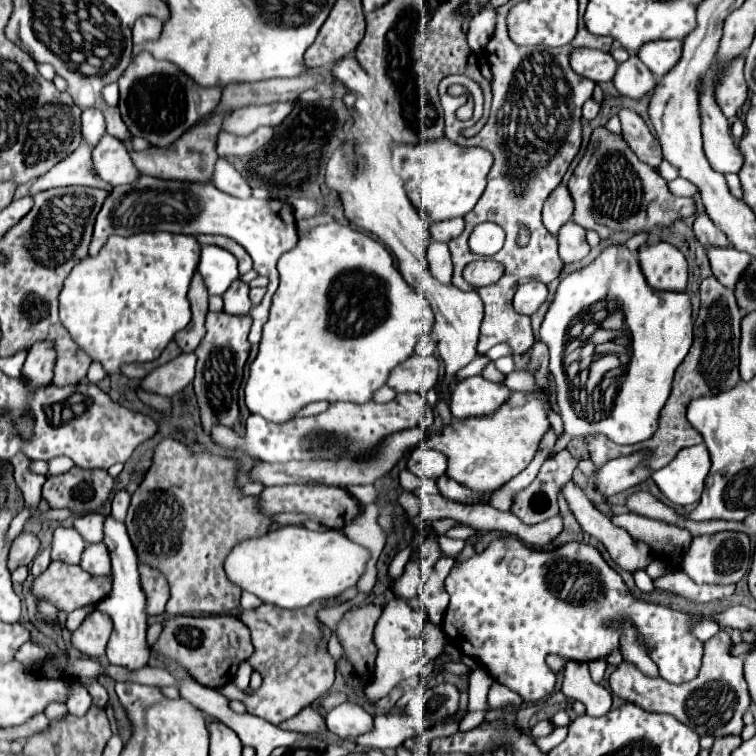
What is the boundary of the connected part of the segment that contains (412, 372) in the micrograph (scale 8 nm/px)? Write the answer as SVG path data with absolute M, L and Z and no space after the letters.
M412 356L412 358L400 362L400 366L396 366L396 370L392 370L386 386L390 386L396 392L420 392L422 394L422 392L434 388L436 380L438 380L436 358L434 356L428 356L428 358Z

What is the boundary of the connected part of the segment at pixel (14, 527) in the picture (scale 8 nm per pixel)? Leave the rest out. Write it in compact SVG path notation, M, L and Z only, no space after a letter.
M25 505L24 509L13 518L7 533L8 543L12 543L15 537L22 532L31 515L32 510L30 506Z

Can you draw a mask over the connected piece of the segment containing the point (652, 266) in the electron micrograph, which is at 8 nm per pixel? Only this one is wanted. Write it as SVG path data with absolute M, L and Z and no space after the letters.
M652 242L638 248L638 258L648 284L656 290L678 292L686 288L688 272L684 254L670 242Z

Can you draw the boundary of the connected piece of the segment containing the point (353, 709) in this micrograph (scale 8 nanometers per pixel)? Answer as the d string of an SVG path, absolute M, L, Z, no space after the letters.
M344 702L344 704L336 706L334 710L326 712L324 720L326 720L328 730L334 732L336 736L340 736L342 740L356 738L356 736L372 730L372 722L374 722L372 714L356 702Z

